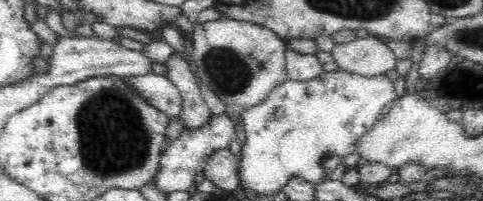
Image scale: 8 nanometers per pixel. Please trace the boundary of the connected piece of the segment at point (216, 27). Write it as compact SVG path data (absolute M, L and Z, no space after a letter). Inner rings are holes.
M221 17L194 25L191 70L226 105L255 106L263 102L276 86L289 79L286 50L287 43L260 23Z

